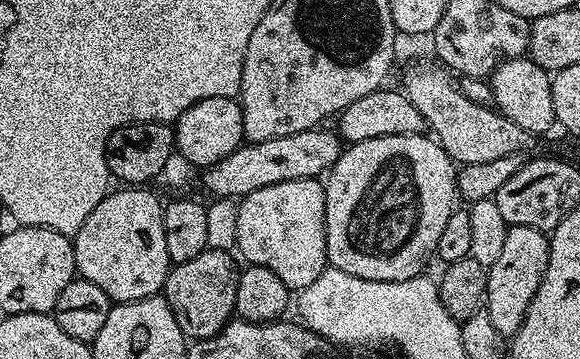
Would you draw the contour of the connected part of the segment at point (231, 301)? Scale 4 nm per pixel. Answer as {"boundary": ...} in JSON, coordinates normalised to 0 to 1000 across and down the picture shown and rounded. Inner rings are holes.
{"boundary":[[[353,691],[338,719],[298,738],[286,766],[283,833],[303,886],[322,950],[333,953],[366,942],[379,930],[388,903],[405,877],[407,797],[410,794],[412,738],[403,738],[405,716],[395,699]]]}

